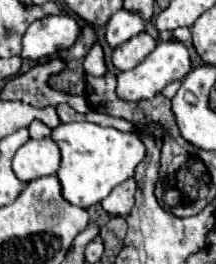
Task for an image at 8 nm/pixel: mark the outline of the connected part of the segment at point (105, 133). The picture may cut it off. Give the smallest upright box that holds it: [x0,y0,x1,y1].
[51,122,145,208]

